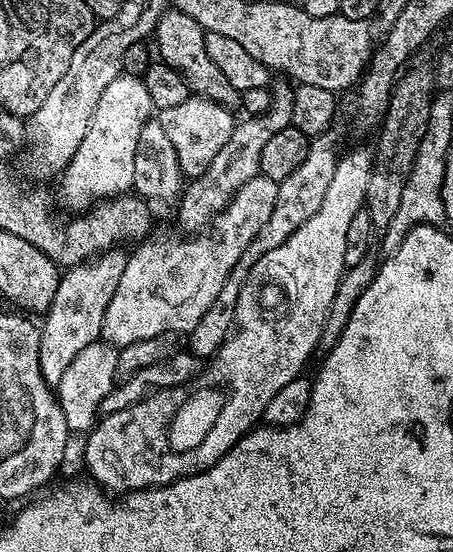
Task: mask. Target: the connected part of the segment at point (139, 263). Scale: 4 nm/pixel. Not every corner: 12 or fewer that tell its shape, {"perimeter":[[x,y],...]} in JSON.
{"perimeter":[[262,174],[215,240],[163,232],[128,255],[102,339],[191,333],[269,222]]}

